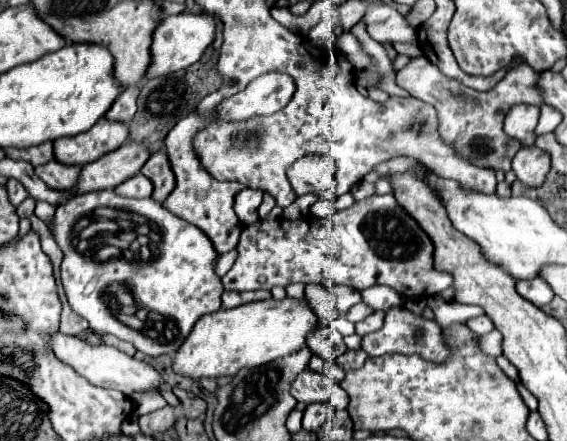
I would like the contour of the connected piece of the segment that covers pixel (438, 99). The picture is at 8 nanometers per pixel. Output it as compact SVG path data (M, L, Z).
M426 56L410 58L410 62L396 72L396 84L410 92L410 96L428 102L438 112L438 132L454 148L454 152L470 160L476 166L486 166L492 170L508 172L512 156L522 148L522 144L504 132L504 116L514 104L536 104L542 106L542 90L538 86L539 73L528 64L512 68L492 90L478 92L452 80L440 72L438 66L428 62Z

